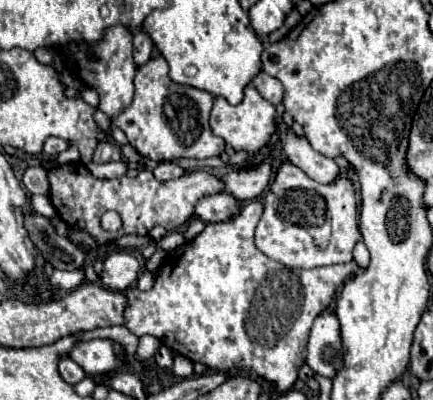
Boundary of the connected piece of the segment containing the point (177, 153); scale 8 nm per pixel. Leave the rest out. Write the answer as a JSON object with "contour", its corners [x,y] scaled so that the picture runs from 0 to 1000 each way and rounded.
{"contour":[[[374,138],[342,148],[314,173],[314,233],[305,263],[277,283],[259,318],[277,318],[296,358],[346,403],[397,403],[397,398],[480,398],[508,393],[517,353],[485,328],[480,288],[490,278],[494,243],[453,218],[411,213],[388,193],[388,158]]]}

